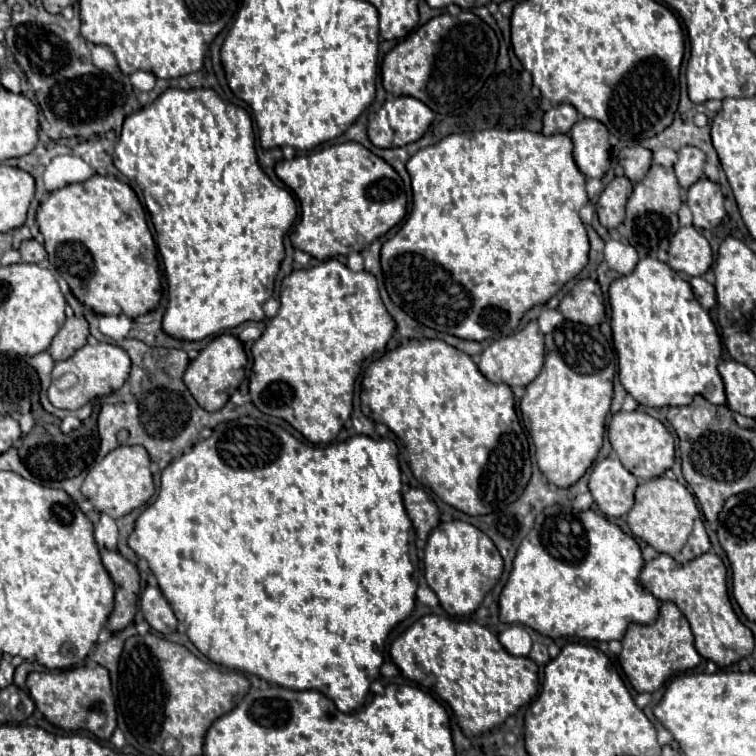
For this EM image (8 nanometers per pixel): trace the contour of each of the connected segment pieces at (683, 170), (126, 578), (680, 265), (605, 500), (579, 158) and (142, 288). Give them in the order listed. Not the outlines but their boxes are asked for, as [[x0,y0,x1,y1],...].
[[674,147,706,189],[102,549,140,633],[666,227,712,277],[588,455,636,517],[570,119,610,179],[36,175,162,317]]

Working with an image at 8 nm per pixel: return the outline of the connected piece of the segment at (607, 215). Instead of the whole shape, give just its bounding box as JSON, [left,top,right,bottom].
[596,177,632,229]

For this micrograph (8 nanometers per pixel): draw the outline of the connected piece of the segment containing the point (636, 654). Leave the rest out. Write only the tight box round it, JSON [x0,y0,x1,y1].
[618,601,700,693]

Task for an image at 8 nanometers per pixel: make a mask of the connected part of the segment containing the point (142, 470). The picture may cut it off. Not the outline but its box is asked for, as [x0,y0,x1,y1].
[82,447,154,519]

